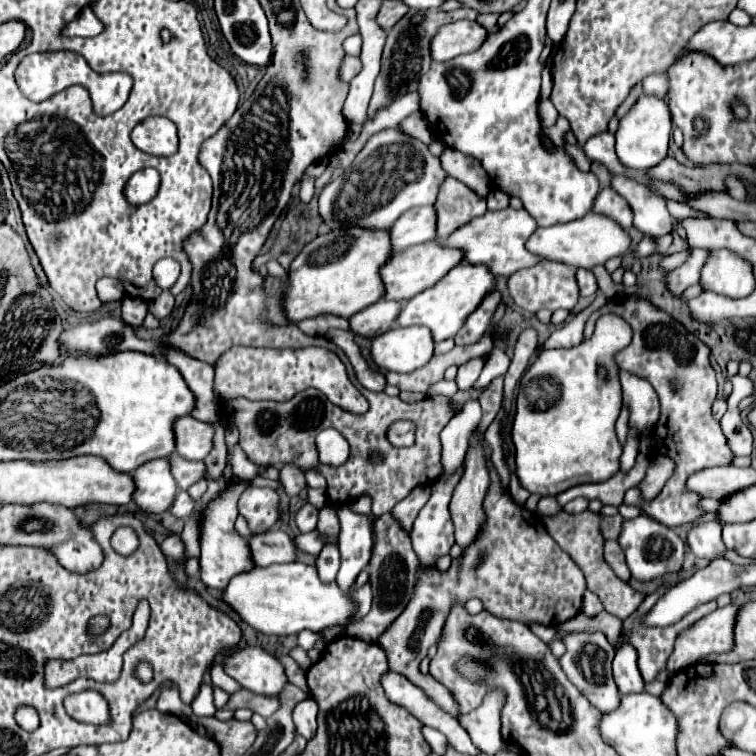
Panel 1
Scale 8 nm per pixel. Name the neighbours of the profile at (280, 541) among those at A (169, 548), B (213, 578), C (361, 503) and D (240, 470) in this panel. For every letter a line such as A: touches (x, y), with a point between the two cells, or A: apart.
A: apart
B: touches (250, 552)
C: apart
D: apart

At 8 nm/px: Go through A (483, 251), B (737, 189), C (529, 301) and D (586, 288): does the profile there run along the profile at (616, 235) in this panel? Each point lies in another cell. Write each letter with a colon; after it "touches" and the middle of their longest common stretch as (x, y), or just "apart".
A: touches (526, 246)
B: apart
C: touches (560, 261)
D: touches (583, 268)

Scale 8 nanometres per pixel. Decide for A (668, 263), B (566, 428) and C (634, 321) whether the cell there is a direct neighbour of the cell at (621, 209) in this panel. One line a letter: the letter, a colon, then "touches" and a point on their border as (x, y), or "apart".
A: apart
B: apart
C: apart

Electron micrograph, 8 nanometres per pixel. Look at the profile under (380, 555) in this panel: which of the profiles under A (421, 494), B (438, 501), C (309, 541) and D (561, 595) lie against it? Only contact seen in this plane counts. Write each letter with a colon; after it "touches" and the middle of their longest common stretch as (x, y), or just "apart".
A: touches (399, 524)
B: touches (415, 551)
C: apart
D: touches (404, 608)

